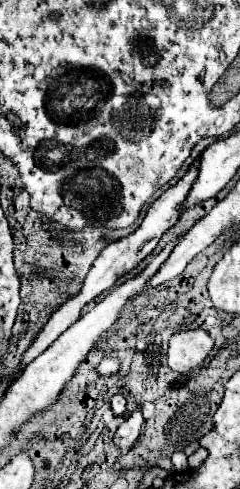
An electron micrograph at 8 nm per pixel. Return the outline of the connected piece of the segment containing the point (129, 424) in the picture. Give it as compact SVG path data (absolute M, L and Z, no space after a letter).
M134 409L128 419L118 427L116 431L116 437L114 437L114 443L124 449L124 447L134 447L134 443L138 441L140 433L142 433L142 411L140 409Z

